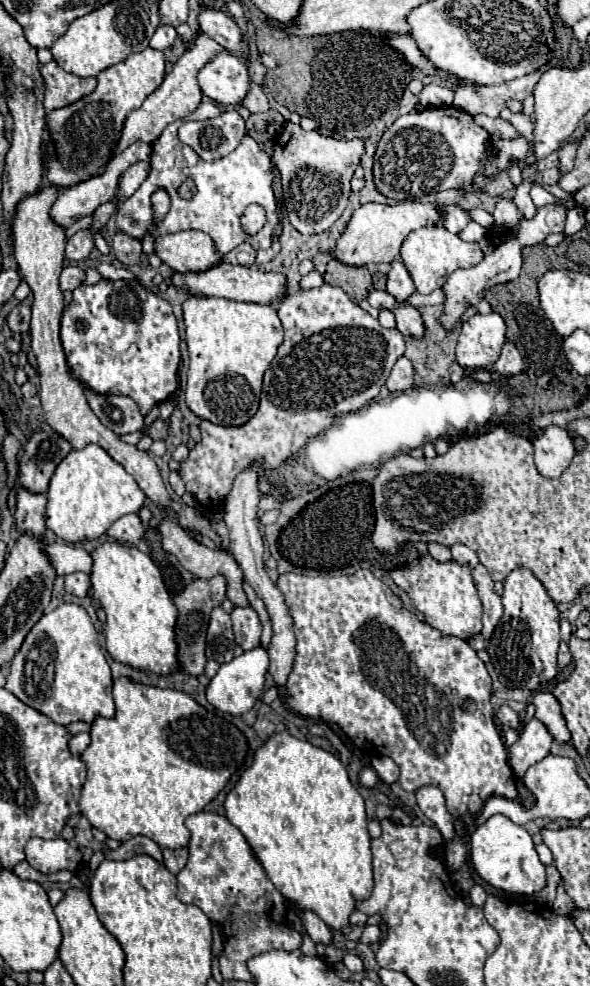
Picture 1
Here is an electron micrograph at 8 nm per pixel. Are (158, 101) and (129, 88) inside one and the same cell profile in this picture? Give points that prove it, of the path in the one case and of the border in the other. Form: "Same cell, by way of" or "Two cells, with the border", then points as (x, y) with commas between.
Two cells, with the border (113, 156), (126, 117), (144, 104), (144, 101), (162, 85), (167, 75)

